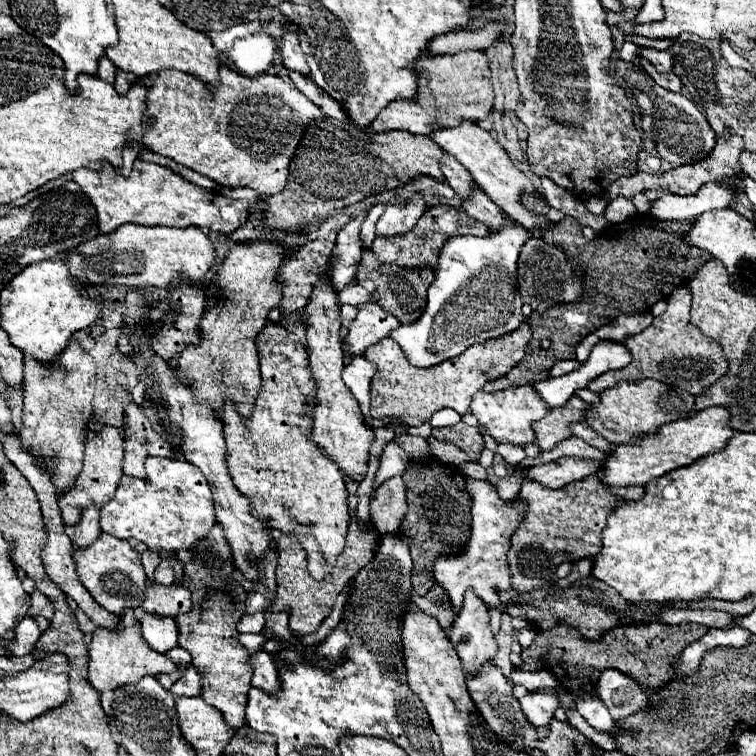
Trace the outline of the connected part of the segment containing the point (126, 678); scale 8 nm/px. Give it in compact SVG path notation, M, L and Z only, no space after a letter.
M123 610L119 614L119 628L117 630L107 630L97 626L93 632L93 638L89 642L89 668L87 668L87 680L97 692L103 690L113 690L123 684L137 682L145 674L159 674L159 672L173 672L175 664L165 656L155 650L151 650L141 634L139 634L139 622L135 618L133 610Z

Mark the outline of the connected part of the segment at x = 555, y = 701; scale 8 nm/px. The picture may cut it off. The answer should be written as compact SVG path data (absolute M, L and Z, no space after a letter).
M555 688L555 692L557 694L527 694L519 700L521 710L529 722L533 722L535 726L547 726L559 706L561 696L567 694L563 688Z

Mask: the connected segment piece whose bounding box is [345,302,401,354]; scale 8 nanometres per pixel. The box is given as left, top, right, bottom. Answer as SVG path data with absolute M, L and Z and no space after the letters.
M361 304L355 322L349 328L345 342L351 346L351 354L361 354L371 344L387 338L401 322L379 304Z

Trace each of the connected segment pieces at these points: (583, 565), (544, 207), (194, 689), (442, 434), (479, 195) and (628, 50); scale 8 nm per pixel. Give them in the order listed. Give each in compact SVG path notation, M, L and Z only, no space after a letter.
M581 558L581 560L577 560L577 562L573 564L573 570L569 572L569 576L567 576L567 578L561 578L557 584L559 584L559 586L571 584L571 582L575 582L575 580L579 580L579 578L589 576L591 570L593 570L593 562L591 562L589 558Z
M525 192L521 198L523 198L523 206L527 206L529 212L541 214L541 216L549 212L549 204L547 204L547 200L545 200L545 196L541 192L533 192L533 194Z
M187 668L187 674L173 684L171 692L179 697L196 697L199 694L199 686L201 686L201 678L195 672L195 668Z
M457 422L445 428L433 428L433 436L443 442L451 442L463 450L471 461L477 462L481 451L485 448L483 436L477 428L467 426L465 422Z
M475 186L473 192L463 200L463 208L465 212L475 220L481 220L489 226L489 230L499 230L501 222L503 222L503 214L499 210L499 206L495 202L489 200L489 196L479 188Z
M624 42L619 51L619 58L625 61L631 61L639 56L641 48L644 48L644 46L637 45L633 42Z

